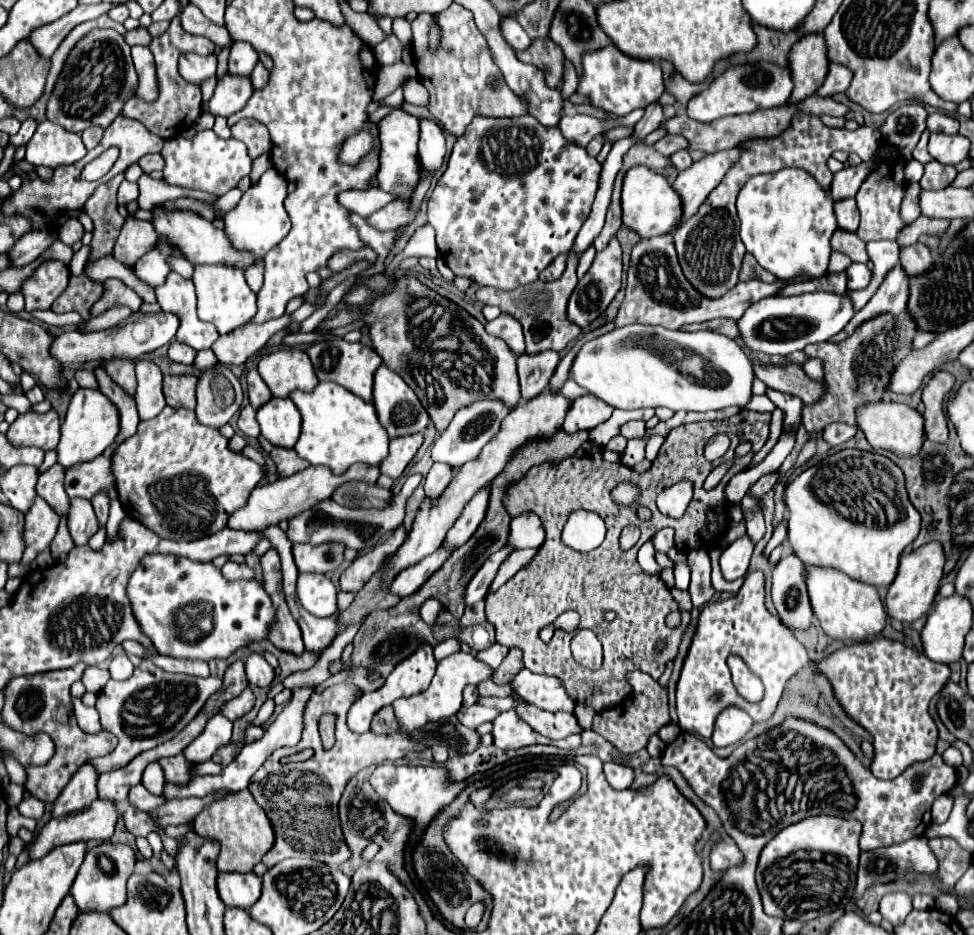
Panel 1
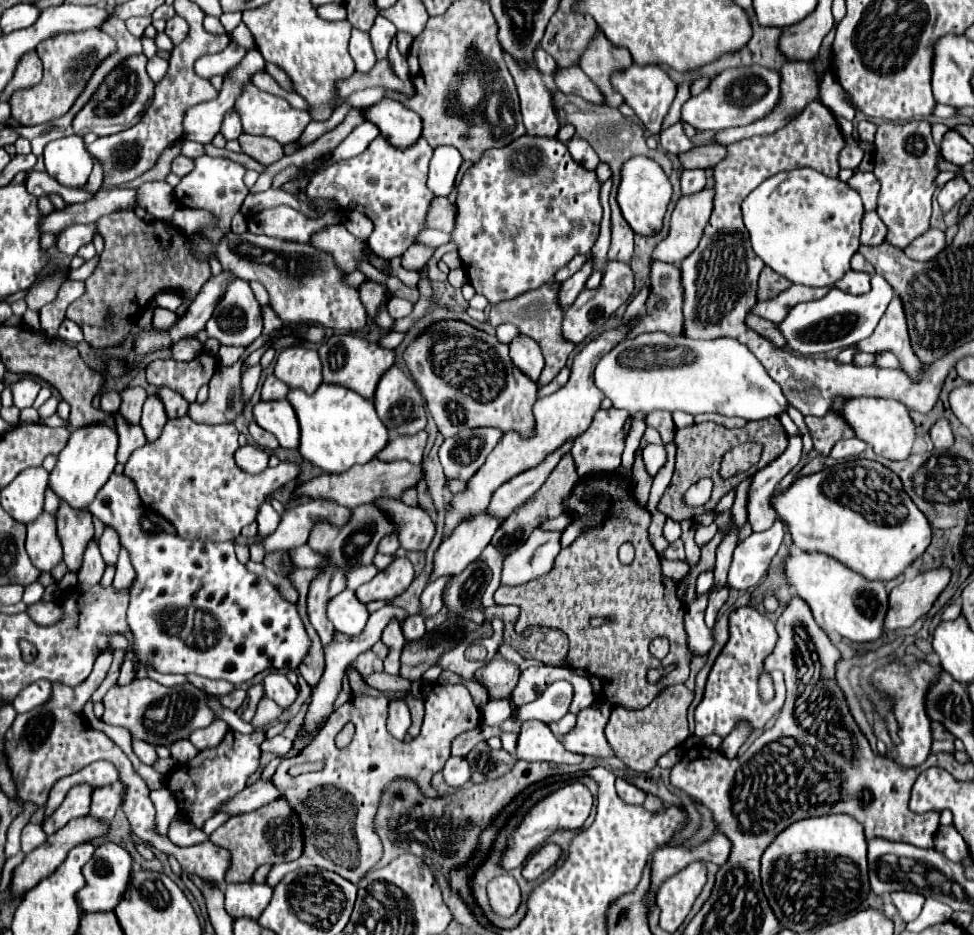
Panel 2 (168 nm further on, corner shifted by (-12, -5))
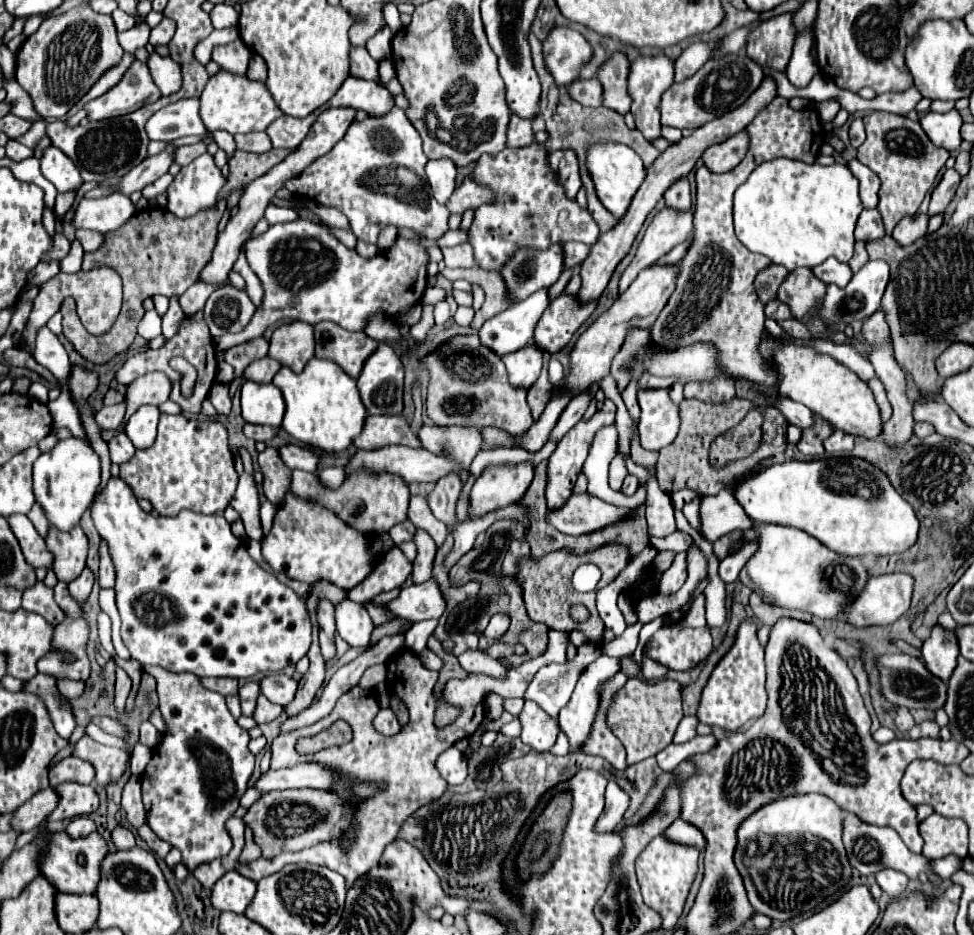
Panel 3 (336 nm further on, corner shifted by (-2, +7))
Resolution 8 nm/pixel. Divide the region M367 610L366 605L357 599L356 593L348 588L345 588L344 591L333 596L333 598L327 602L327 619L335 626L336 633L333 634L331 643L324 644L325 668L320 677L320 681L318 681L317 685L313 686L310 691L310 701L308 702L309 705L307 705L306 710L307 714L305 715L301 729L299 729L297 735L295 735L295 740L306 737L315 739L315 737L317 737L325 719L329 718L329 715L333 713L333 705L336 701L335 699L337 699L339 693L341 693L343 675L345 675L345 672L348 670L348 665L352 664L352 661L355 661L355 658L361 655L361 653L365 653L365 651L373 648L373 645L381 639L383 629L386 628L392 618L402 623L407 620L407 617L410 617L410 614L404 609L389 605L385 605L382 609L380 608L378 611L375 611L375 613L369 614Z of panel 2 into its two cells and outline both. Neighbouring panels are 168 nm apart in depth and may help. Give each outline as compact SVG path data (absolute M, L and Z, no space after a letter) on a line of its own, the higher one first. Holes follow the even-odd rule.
M348 588L333 596L326 604L327 619L336 631L344 635L362 633L369 617L367 610L366 605L357 599L356 593Z
M385 605L382 609L380 608L378 611L375 611L375 613L369 614L367 623L365 624L362 633L359 633L359 635L344 635L344 633L339 631L336 631L336 633L333 634L331 643L324 644L325 668L320 677L320 681L318 681L317 685L313 686L310 691L310 701L308 702L309 705L307 705L306 710L307 714L305 715L301 729L299 729L297 735L295 735L295 740L306 737L315 739L315 737L317 737L325 719L329 718L329 715L333 713L333 705L336 701L335 699L337 699L339 693L341 693L343 675L345 675L345 672L348 670L348 665L352 664L352 661L355 661L355 658L361 655L361 653L365 653L365 651L373 648L373 645L381 639L383 629L386 628L392 618L399 623L402 623L407 620L407 617L410 617L410 614L404 609Z

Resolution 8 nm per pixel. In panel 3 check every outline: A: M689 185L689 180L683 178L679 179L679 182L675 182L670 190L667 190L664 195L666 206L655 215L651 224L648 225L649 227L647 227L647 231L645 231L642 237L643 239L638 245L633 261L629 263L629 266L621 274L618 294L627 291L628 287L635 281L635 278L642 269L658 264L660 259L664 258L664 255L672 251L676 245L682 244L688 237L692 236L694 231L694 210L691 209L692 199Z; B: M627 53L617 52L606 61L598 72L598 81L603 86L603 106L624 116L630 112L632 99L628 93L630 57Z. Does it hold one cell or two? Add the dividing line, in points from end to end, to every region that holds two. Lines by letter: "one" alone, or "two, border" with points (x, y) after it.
A: two, border (666, 206), (679, 212), (691, 210)
B: one

